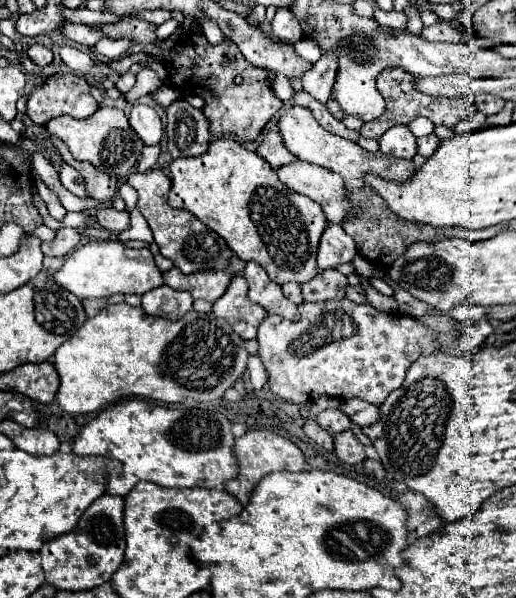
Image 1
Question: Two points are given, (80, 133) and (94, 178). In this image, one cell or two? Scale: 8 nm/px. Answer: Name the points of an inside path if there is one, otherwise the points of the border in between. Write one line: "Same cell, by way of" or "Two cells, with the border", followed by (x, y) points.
Two cells, with the border (50, 136), (54, 135), (54, 137), (63, 141), (75, 160), (90, 162), (104, 173), (118, 176), (120, 181)

